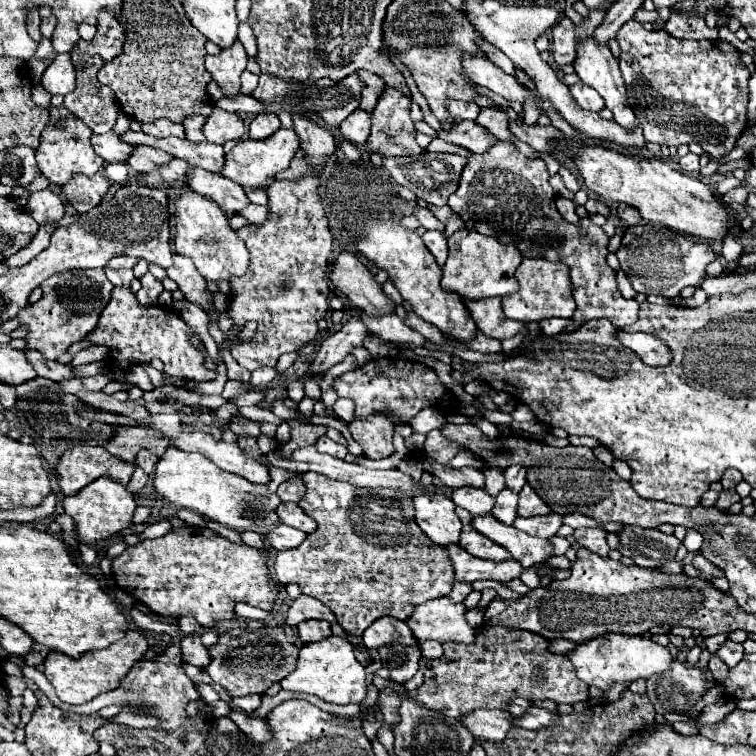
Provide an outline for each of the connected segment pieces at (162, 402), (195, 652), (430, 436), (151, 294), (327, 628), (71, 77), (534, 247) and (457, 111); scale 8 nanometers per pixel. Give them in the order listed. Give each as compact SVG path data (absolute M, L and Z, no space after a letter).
M161 385L151 391L145 391L143 399L145 407L151 413L179 413L183 407L199 405L215 410L226 402L221 395L202 395L173 385Z
M185 635L181 639L181 655L183 663L191 663L197 667L205 667L209 663L209 653L201 643L199 635Z
M439 429L427 433L425 451L427 451L429 457L435 459L437 463L447 465L447 463L457 455L459 449L461 449L461 445L459 445L459 443L453 443L453 441L449 441L449 439L445 439L445 435L441 435Z
M145 273L143 277L139 277L139 281L141 281L141 285L143 285L143 287L139 289L139 293L136 294L140 305L144 307L155 305L159 293L163 291L163 285L161 285L151 273Z
M305 621L297 625L299 631L299 639L303 643L311 643L311 641L323 641L331 635L331 625L327 621Z
M59 53L41 77L41 85L49 95L67 95L75 89L75 69L71 53Z
M499 141L491 149L487 149L481 155L473 155L467 159L467 165L461 173L459 189L449 197L449 207L461 215L463 223L467 227L473 227L481 235L493 235L503 243L513 243L519 247L523 257L529 259L549 259L549 261L561 261L569 267L571 271L571 281L573 281L573 297L577 303L577 311L573 319L577 321L589 321L589 319L599 319L605 317L609 319L617 329L623 329L627 325L633 325L637 321L639 313L639 301L637 299L625 299L617 287L615 281L615 271L607 265L607 243L609 237L607 233L593 225L587 217L581 219L581 225L587 229L587 235L581 235L575 225L571 225L555 207L555 193L549 185L549 173L545 167L543 159L529 159L521 155L513 143Z
M449 101L447 109L453 117L461 117L461 119L475 119L481 111L477 103L463 103L463 101Z

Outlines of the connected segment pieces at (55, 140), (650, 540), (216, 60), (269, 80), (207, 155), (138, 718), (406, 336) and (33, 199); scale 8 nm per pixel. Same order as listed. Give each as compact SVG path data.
M51 107L51 119L41 133L41 145L37 149L37 165L41 173L51 181L51 185L65 185L73 175L95 175L103 167L103 159L95 155L89 137L91 129L75 119L65 107Z
M625 525L619 531L621 555L631 557L639 567L661 567L663 561L673 561L681 541L675 535L665 535L659 529L643 529Z
M241 41L233 43L233 47L223 49L219 55L205 57L205 69L211 73L213 81L221 87L225 97L235 97L241 89L241 73L247 65L247 53Z
M261 73L259 75L259 85L253 91L253 97L263 101L263 103L269 103L269 99L273 99L271 95L287 95L293 105L297 105L303 111L315 111L329 129L337 129L339 123L349 113L353 113L357 109L359 97L361 97L361 87L363 87L363 83L357 79L357 75L349 75L349 77L341 79L341 81L317 79L313 83L297 83L295 79L277 79L277 75Z
M127 131L121 135L121 139L125 139L125 143L131 145L149 145L149 147L157 147L161 151L167 151L173 157L185 159L191 165L197 165L205 171L213 171L219 173L223 163L225 163L225 153L223 153L223 145L215 145L209 141L203 143L193 143L187 139L179 139L179 137L167 137L167 139L155 139L151 135L145 135L143 131L135 133L135 131Z
M119 713L118 715L109 719L109 722L118 724L118 725L127 725L128 727L133 728L155 728L159 724L159 719L153 717L152 715L139 715L133 713Z
M385 315L385 317L373 317L373 319L361 317L361 321L365 323L365 327L369 327L369 335L375 335L375 337L385 339L385 341L411 343L415 347L423 347L427 341L421 333L407 327L403 323L403 319L399 319L397 315Z
M43 189L43 191L33 191L29 195L27 211L41 225L45 221L59 221L65 215L65 205L59 199L59 195L55 195L51 189Z

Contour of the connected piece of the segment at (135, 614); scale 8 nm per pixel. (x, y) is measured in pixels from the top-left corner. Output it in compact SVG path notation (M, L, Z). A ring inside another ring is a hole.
M133 607L131 609L130 616L135 625L143 630L151 630L158 634L166 633L173 638L176 637L179 633L179 628L176 625L151 619L150 617L139 611L136 607Z

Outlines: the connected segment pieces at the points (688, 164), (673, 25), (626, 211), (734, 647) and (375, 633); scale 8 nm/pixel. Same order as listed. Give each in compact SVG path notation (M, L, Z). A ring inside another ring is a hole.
M687 153L685 157L679 159L679 165L683 171L699 171L699 155Z
M675 11L671 13L667 25L665 25L665 31L671 33L673 37L677 39L717 39L717 29L711 29L707 27L705 19L701 15L697 15L697 11Z
M623 203L617 205L617 215L619 215L621 221L623 221L623 229L633 227L633 225L639 225L639 223L643 221L641 215L637 215L637 211L633 211L633 207L625 207Z
M727 639L727 641L717 649L715 655L717 655L719 659L723 659L729 667L735 667L735 665L743 659L743 645Z
M381 617L373 621L363 633L363 643L367 649L379 649L391 643L419 647L419 641L413 639L413 633L409 631L407 623L393 617Z

